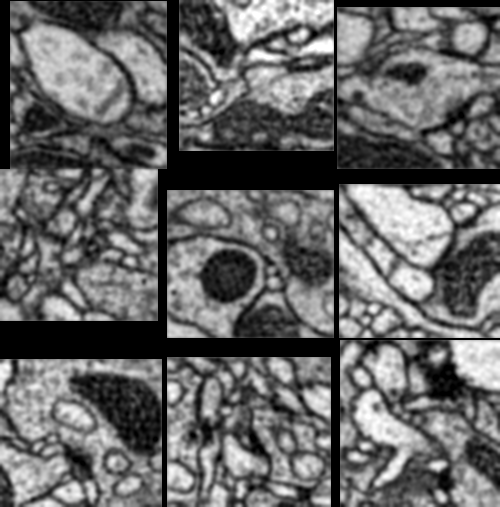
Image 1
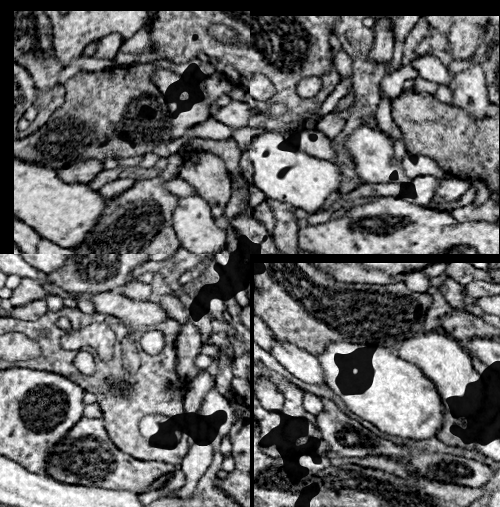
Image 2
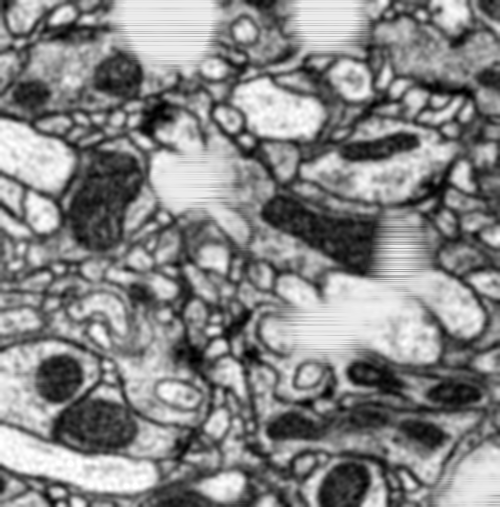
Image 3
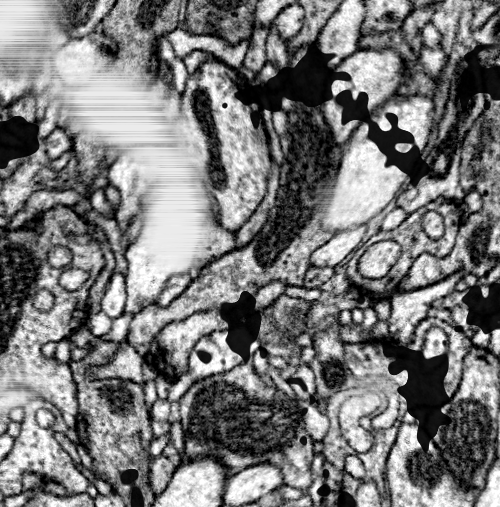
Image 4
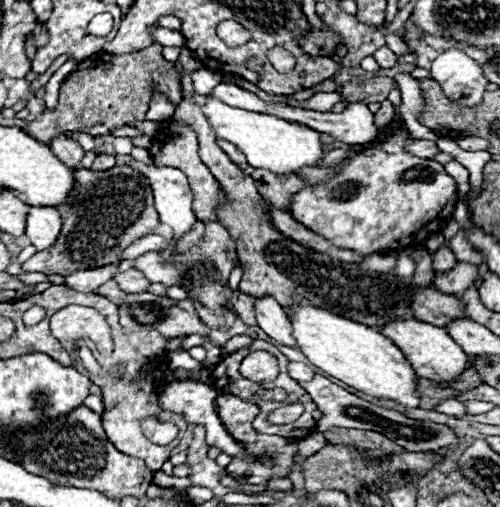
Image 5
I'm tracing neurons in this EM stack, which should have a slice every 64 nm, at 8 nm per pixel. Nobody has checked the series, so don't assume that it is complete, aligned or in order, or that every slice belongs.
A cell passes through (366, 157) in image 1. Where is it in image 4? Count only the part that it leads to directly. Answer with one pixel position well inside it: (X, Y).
(281, 252)

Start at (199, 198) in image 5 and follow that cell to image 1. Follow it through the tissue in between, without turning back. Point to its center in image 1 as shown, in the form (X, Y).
(387, 366)

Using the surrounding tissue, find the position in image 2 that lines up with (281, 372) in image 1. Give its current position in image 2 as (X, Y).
(265, 337)

